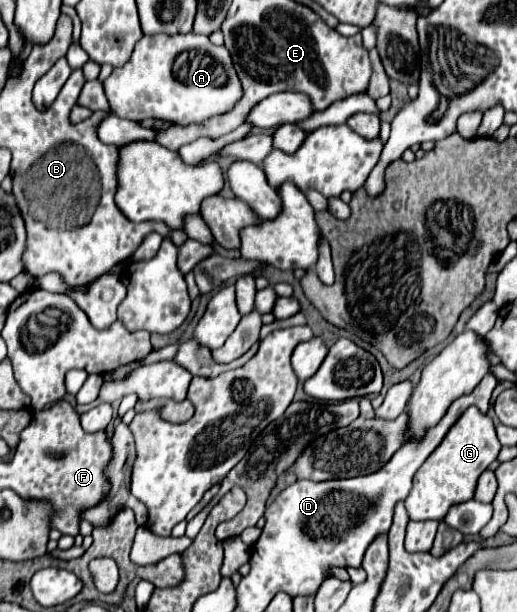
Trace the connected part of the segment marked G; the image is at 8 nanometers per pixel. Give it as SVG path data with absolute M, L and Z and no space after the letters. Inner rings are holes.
M468 407L462 417L450 427L442 443L430 453L430 457L416 471L410 495L406 497L406 509L412 521L444 519L454 503L462 503L474 497L476 481L482 471L496 459L500 451L500 441L496 437L494 423L488 415L480 413L478 407Z

